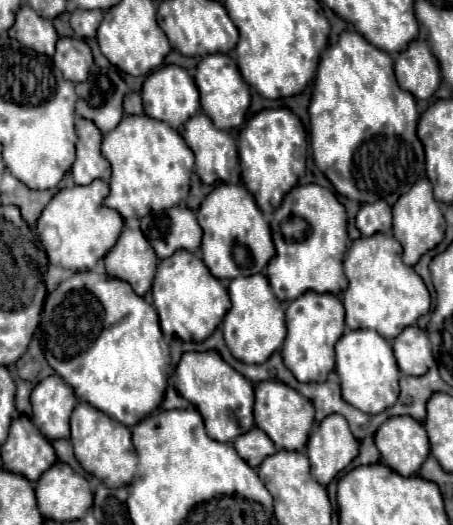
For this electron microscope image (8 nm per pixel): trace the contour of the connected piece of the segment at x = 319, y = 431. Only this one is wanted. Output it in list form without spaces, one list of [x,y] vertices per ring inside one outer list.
[[[334,413],[310,435],[306,453],[312,465],[312,477],[326,487],[358,455],[358,441],[350,433],[348,421]]]

